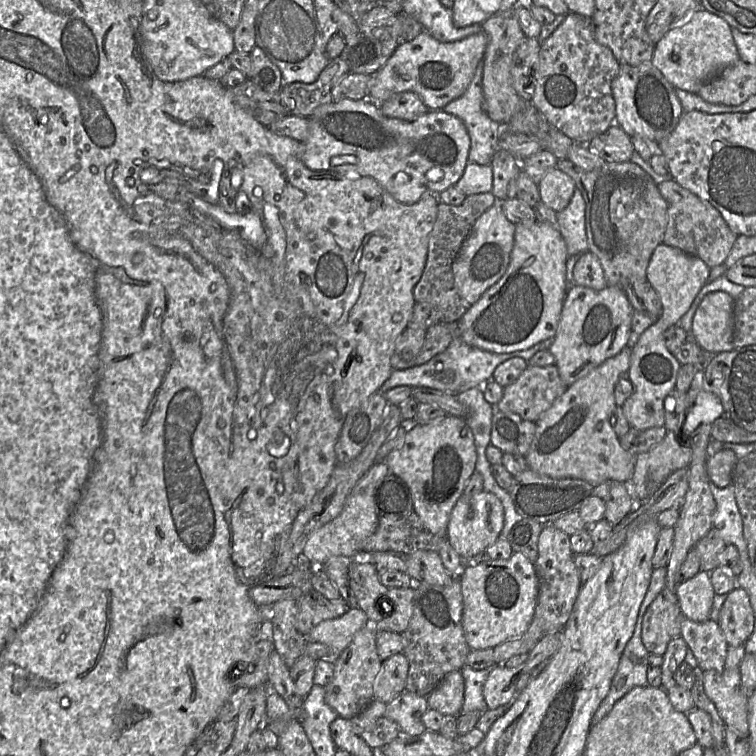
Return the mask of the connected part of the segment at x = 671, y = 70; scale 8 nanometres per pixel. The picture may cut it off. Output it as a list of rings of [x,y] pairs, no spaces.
[[[698,8],[688,19],[660,39],[651,62],[675,88],[697,94],[722,69],[740,60],[731,28],[720,16]]]

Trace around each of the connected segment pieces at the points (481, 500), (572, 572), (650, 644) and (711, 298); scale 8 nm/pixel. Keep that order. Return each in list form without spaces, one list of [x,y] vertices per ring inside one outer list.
[[[481,491],[472,497],[460,497],[453,507],[448,526],[447,539],[455,551],[464,559],[486,551],[499,538],[504,524],[502,502],[492,493]]]
[[[545,524],[539,536],[538,558],[535,561],[539,593],[534,613],[534,620],[541,628],[543,636],[562,631],[583,585],[574,562],[574,556],[570,536],[551,524]]]
[[[664,588],[643,616],[641,638],[647,651],[663,656],[668,643],[680,636],[683,617],[675,591]]]
[[[717,291],[707,294],[696,309],[691,336],[706,353],[734,349],[734,302],[728,293]]]

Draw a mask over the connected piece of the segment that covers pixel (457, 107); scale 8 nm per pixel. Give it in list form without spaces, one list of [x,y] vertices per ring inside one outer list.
[[[483,62],[464,94],[447,104],[443,111],[460,118],[468,130],[471,141],[468,162],[488,165],[498,149],[506,124],[499,124],[485,112],[482,79]]]

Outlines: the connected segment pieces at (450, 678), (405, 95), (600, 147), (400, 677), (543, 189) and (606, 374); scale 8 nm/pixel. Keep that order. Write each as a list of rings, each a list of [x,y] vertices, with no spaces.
[[[460,670],[447,674],[427,696],[430,709],[457,717],[464,703],[465,681]]]
[[[412,91],[396,93],[379,106],[384,116],[405,121],[414,121],[430,111],[421,97]]]
[[[616,124],[595,136],[586,145],[606,163],[629,162],[635,152],[631,137]]]
[[[403,652],[382,663],[374,683],[374,699],[388,704],[406,690],[409,662]]]
[[[557,168],[549,170],[537,186],[540,200],[556,213],[569,204],[576,189],[573,179]]]
[[[625,346],[618,354],[605,360],[588,375],[568,386],[552,406],[535,422],[536,429],[530,448],[525,455],[533,471],[552,478],[576,478],[593,487],[603,482],[626,482],[634,472],[635,455],[625,450],[610,424],[610,417],[616,408],[614,388],[618,380],[628,373],[631,349]]]

